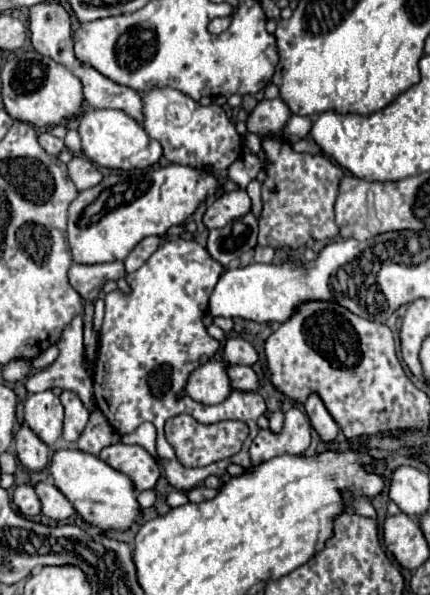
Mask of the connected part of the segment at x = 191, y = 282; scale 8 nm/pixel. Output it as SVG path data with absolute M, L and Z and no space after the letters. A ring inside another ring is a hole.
M185 238L165 240L159 246L159 250L137 272L127 274L127 282L131 286L129 294L123 294L121 290L113 290L105 296L105 320L103 320L103 326L101 326L101 332L99 332L101 346L99 346L99 354L97 354L97 360L95 360L95 374L93 374L95 404L119 434L135 432L143 422L151 422L157 428L157 458L159 458L159 464L163 466L163 472L165 472L165 478L169 480L169 484L173 488L181 490L181 492L187 492L187 490L199 486L209 474L225 474L225 468L231 462L239 464L243 468L249 468L249 464L251 464L249 446L259 432L257 418L267 412L265 400L257 392L233 390L231 396L217 406L205 406L201 402L195 402L185 392L185 386L189 382L191 372L197 370L201 364L205 364L209 358L213 358L221 348L221 344L207 334L207 328L203 326L203 316L205 316L205 310L207 310L209 294L213 292L213 288L215 288L217 280L223 276L223 272L225 272L225 266L217 264L199 242L185 240ZM181 412L193 416L195 420L199 420L203 424L211 424L211 422L219 422L219 420L243 420L243 422L247 422L249 436L243 444L243 454L235 454L229 460L210 464L205 468L183 468L177 462L173 446L167 442L165 432L163 432L165 422L169 418L181 414Z

